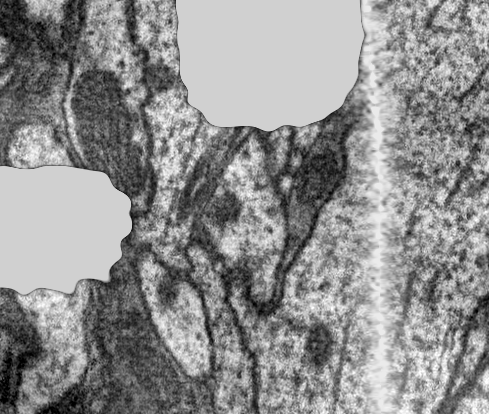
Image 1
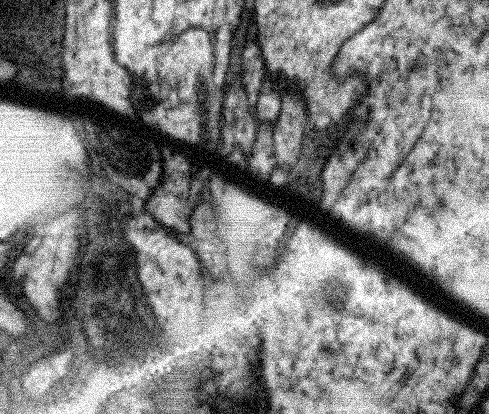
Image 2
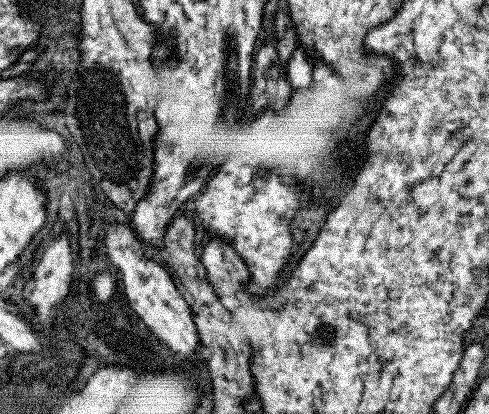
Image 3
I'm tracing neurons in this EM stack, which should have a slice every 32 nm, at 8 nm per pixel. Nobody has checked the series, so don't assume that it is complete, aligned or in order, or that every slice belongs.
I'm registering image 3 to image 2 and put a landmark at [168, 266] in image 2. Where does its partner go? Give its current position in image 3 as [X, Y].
[150, 288]

